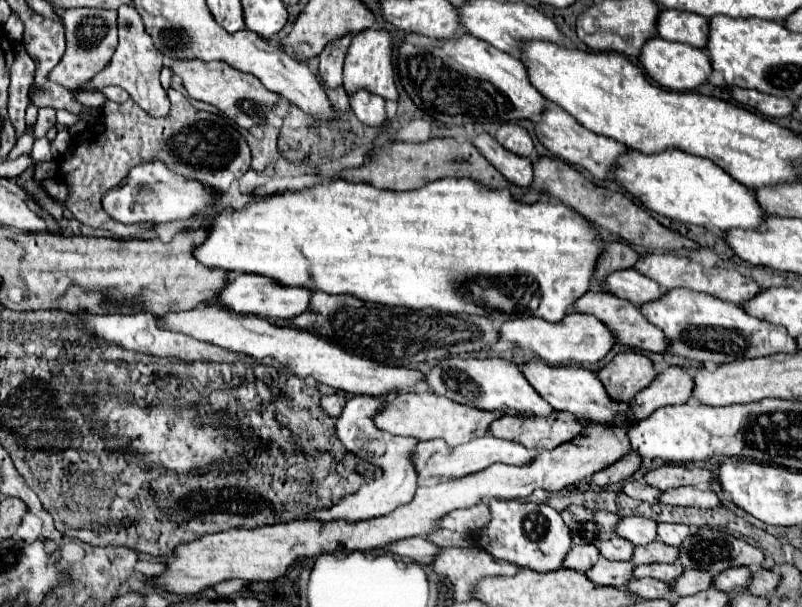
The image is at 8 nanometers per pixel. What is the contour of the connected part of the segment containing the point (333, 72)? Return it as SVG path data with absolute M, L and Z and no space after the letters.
M343 35L335 41L329 43L329 47L325 47L319 55L321 63L319 63L319 71L323 77L323 83L331 89L339 87L343 83L343 61L345 61L345 53L351 45L351 35Z

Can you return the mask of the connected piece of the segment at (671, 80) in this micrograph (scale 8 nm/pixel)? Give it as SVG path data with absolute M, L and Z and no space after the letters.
M653 37L645 47L641 49L641 65L649 77L653 77L661 87L671 89L671 91L693 91L695 87L703 85L709 75L713 73L709 55L703 53L701 49L695 49L691 45L683 43L671 43L661 37Z

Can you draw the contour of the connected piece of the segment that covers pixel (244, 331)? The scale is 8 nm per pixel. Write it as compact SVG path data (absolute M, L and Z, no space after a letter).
M209 305L203 309L191 309L191 311L179 311L179 313L169 313L167 317L161 319L163 327L181 331L185 335L193 335L195 339L209 341L213 345L219 345L223 349L231 349L237 353L251 355L255 359L265 359L271 357L279 365L289 367L293 373L299 377L315 377L319 383L331 385L335 389L343 389L353 395L387 395L387 393L403 393L415 389L419 383L425 383L425 373L417 369L407 369L407 367L389 367L389 365L377 365L377 361L363 359L351 353L345 353L337 345L331 345L317 335L303 331L303 329L293 329L293 327L279 327L269 323L267 319L255 317L255 315L233 315L233 311L227 311L219 305Z

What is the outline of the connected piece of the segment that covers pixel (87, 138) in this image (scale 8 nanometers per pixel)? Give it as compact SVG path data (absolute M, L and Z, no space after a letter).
M169 89L167 95L171 99L171 111L165 117L151 117L133 99L127 99L125 103L107 101L103 105L101 121L95 125L89 125L85 129L85 133L77 137L77 147L59 159L59 177L61 177L61 181L65 181L69 185L69 191L71 191L65 205L77 221L81 221L83 225L95 227L95 229L115 231L117 221L109 219L105 215L105 211L101 211L101 195L105 195L107 189L119 185L125 179L125 175L137 163L143 163L145 159L157 157L157 159L169 163L169 167L173 167L173 171L177 171L179 175L187 175L187 179L201 179L201 183L205 183L207 187L215 187L215 191L221 191L221 193L225 193L233 181L237 181L245 175L245 171L251 165L251 149L249 149L247 141L243 139L243 135L239 133L237 125L233 125L223 115L195 109L189 103L189 99L175 89Z

